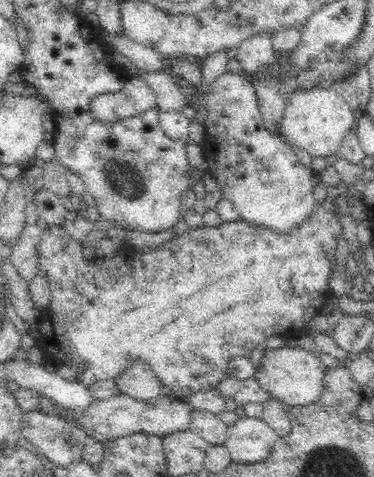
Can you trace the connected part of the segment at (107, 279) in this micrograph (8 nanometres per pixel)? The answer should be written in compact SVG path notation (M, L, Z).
M331 194L330 197L327 198L321 205L316 204L314 212L302 224L299 224L297 227L292 228L292 230L289 230L287 233L277 233L276 231L273 231L272 229L268 229L266 227L249 225L242 220L236 220L233 222L224 221L222 224L219 224L216 227L211 227L208 225L205 225L202 228L189 227L181 235L172 237L170 240L168 240L168 242L164 242L164 244L160 244L159 247L152 248L152 250L148 250L148 252L143 252L137 248L137 250L134 250L134 252L130 252L130 254L120 254L119 256L119 254L111 251L108 257L106 257L103 252L97 252L97 254L94 256L94 259L87 260L84 257L82 243L80 243L75 238L72 238L72 236L70 236L65 231L65 229L61 227L61 225L49 225L48 228L42 233L42 242L40 242L40 244L38 244L37 246L38 256L40 257L40 259L38 259L38 270L40 270L40 273L42 273L42 275L46 277L46 281L48 281L48 294L50 296L50 302L49 306L47 308L44 308L39 328L36 330L36 346L38 346L44 352L44 354L46 354L49 366L58 365L78 367L78 374L74 376L75 381L78 382L81 386L84 386L86 389L89 389L90 386L92 386L92 384L96 384L96 382L102 382L102 380L115 380L118 375L121 375L134 361L142 361L144 362L144 364L150 365L152 367L152 372L157 376L159 382L163 386L166 386L176 398L182 398L183 400L185 400L185 398L193 394L197 394L200 392L206 393L206 391L216 388L216 386L220 382L222 382L222 380L225 380L228 376L231 376L228 371L228 362L230 362L232 358L236 358L236 356L245 356L247 358L250 358L252 355L252 351L258 345L262 344L267 338L270 338L270 336L281 336L288 340L290 338L296 338L298 336L301 336L304 333L308 322L310 322L310 319L318 315L318 312L322 310L324 304L326 304L326 299L332 296L329 290L328 276L330 276L330 273L333 269L336 269L336 239L341 237L341 228L342 225L340 225L340 221L338 221L338 217L336 217L336 197L334 196L334 194Z

